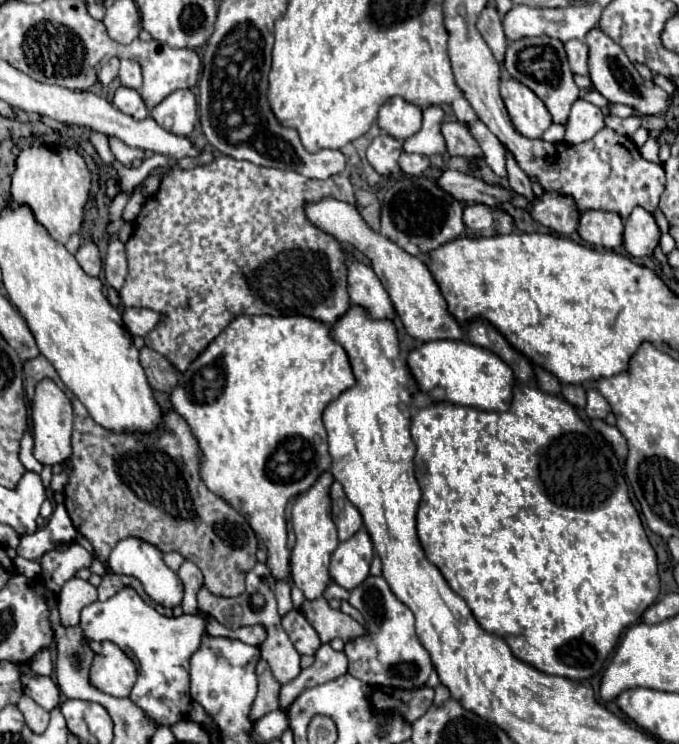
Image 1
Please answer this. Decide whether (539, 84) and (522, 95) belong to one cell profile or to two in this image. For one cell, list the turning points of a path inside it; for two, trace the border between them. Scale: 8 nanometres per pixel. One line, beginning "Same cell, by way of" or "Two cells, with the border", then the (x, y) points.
Two cells, with the border (508, 77), (515, 78), (518, 82), (528, 86), (544, 102), (546, 108), (550, 111), (553, 122)

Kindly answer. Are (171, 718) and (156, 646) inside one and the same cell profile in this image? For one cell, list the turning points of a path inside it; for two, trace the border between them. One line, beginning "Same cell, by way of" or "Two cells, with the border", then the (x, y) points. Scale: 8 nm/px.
Same cell, by way of (174, 713), (172, 692), (182, 680), (170, 671), (163, 649)

